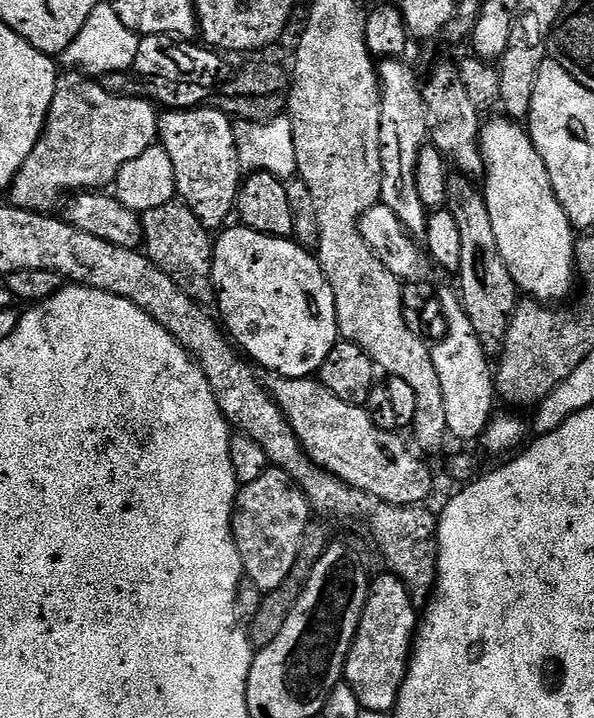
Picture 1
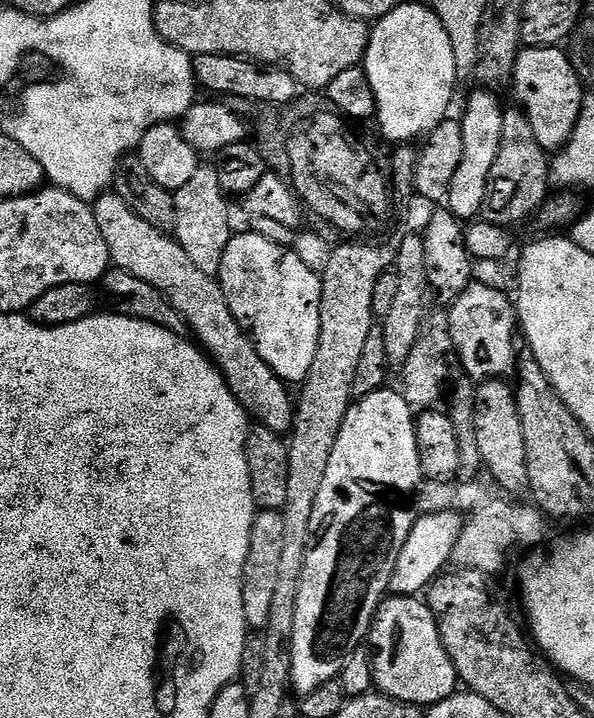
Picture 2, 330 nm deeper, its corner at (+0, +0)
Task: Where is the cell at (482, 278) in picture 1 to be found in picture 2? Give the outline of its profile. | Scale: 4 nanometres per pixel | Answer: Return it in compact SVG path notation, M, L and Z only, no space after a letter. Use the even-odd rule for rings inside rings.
M507 379L485 380L477 387L474 429L481 462L486 472L488 470L496 479L495 487L505 488L508 492L523 493L528 487L526 438L522 438L522 422L516 405L516 393Z

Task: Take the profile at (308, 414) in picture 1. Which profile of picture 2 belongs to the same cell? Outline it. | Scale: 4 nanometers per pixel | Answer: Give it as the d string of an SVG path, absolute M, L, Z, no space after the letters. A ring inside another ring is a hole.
M109 190L99 196L91 205L94 218L98 222L98 230L102 230L102 238L106 238L106 246L112 255L112 264L117 268L126 270L134 274L134 278L142 278L142 282L150 282L154 290L162 290L166 298L182 314L182 318L187 322L191 335L198 341L199 347L210 357L213 364L220 369L220 375L228 383L228 389L236 395L236 400L248 413L253 421L265 424L270 430L281 434L287 433L292 426L294 415L293 401L288 401L289 385L280 377L274 374L274 370L260 357L258 350L248 339L243 328L237 324L234 314L228 305L228 299L219 283L213 277L202 274L194 262L190 262L190 257L186 255L186 250L169 233L160 232L150 222L138 218L130 206L114 190Z

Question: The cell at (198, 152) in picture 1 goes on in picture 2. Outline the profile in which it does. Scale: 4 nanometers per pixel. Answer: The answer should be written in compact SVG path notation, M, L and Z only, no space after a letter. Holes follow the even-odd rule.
M197 166L190 182L175 192L176 197L176 226L174 239L186 250L190 262L202 270L202 274L213 278L219 277L222 266L222 254L226 254L226 246L232 241L234 229L232 220L228 217L229 197L218 182L215 167Z

